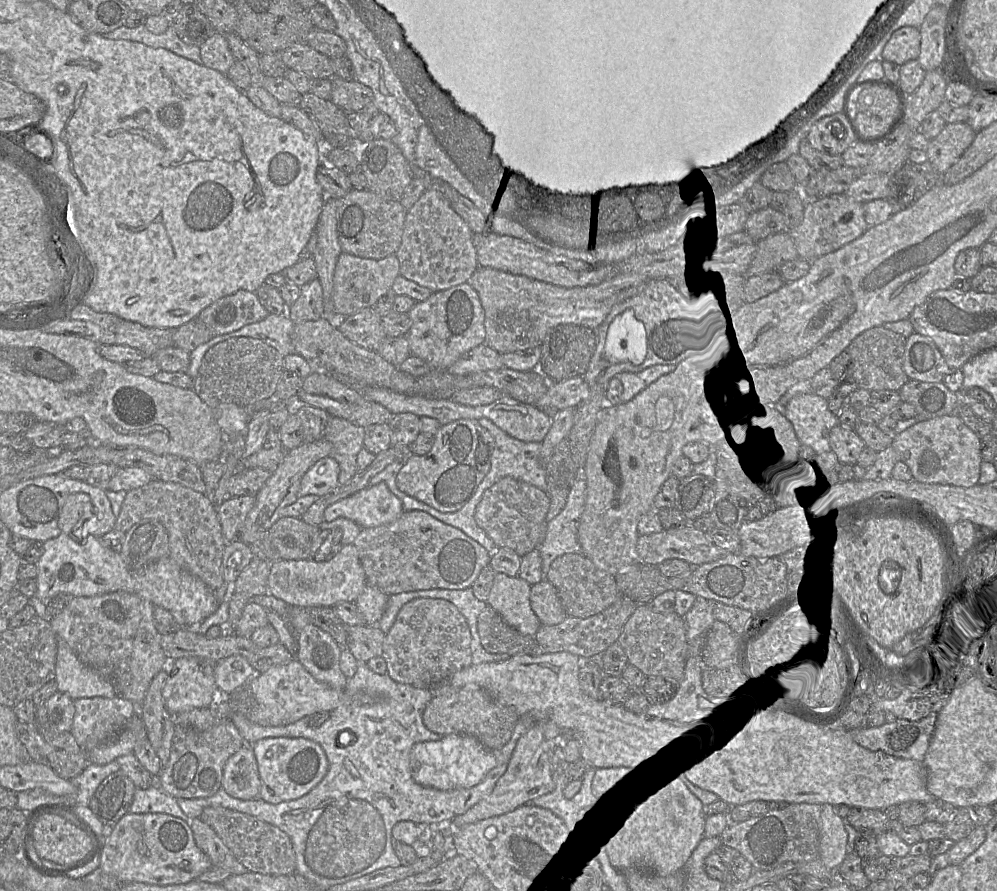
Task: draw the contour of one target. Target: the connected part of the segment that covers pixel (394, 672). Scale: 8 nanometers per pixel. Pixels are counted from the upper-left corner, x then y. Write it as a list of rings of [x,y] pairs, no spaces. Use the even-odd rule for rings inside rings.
[[[418,598],[402,606],[382,645],[388,676],[397,683],[433,689],[472,664],[471,632],[457,607],[444,599]]]

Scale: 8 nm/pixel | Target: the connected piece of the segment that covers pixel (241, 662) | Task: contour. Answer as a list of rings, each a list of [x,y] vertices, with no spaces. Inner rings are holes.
[[[241,655],[223,658],[214,664],[216,688],[226,694],[231,694],[246,684],[254,676],[254,673],[248,660]]]

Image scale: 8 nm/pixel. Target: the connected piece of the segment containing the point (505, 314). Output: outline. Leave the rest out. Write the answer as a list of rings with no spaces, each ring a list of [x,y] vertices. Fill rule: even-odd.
[[[478,267],[467,283],[478,293],[485,313],[485,344],[500,354],[506,354],[540,347],[550,329],[556,325],[567,323],[583,324],[596,329],[598,344],[600,340],[605,340],[609,325],[609,320],[606,316],[612,307],[618,304],[617,296],[614,294],[624,289],[642,285],[647,280],[652,279],[646,279],[644,275],[622,276],[606,280],[599,285],[570,289],[532,280],[525,276],[513,275],[491,268]]]

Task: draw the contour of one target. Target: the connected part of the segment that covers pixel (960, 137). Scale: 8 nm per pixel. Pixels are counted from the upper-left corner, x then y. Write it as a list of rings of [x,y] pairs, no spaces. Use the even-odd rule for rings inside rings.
[[[967,122],[947,123],[926,151],[928,161],[943,175],[971,145],[977,132]]]

